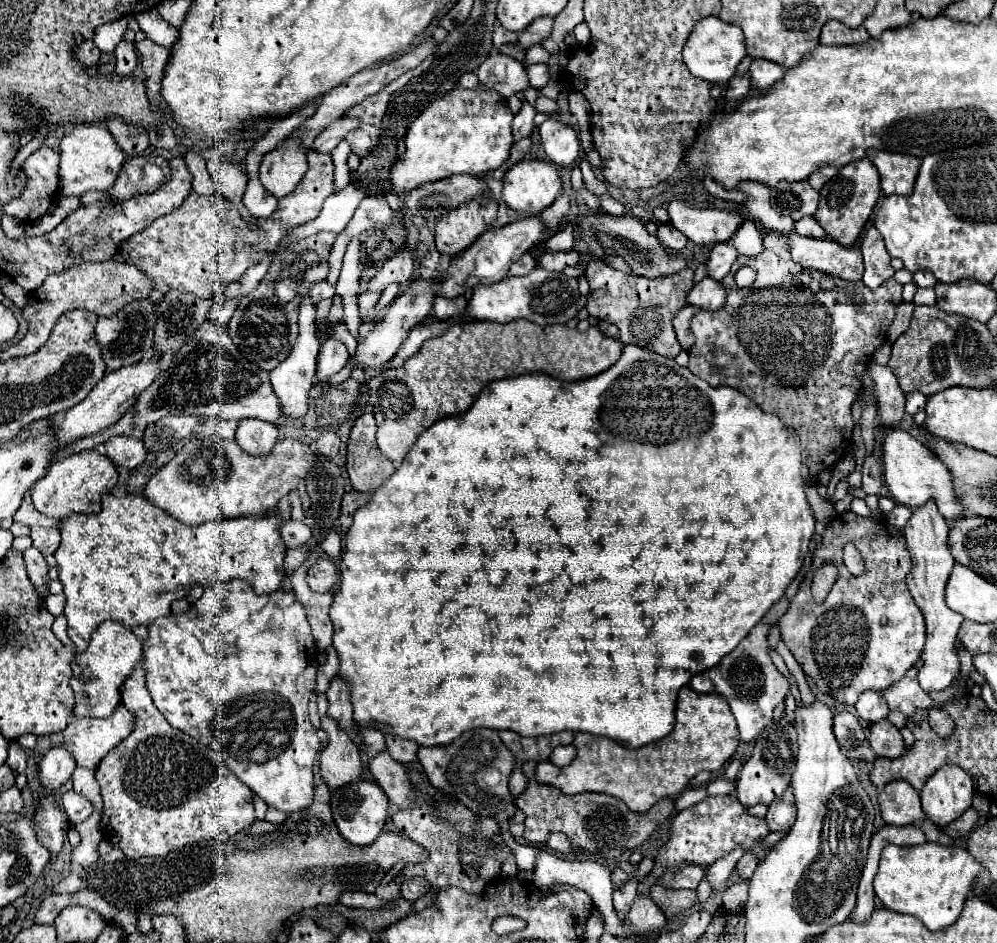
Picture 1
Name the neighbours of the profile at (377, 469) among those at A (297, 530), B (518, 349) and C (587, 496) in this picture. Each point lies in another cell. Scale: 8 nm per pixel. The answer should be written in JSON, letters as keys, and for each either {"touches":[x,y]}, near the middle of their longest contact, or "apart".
{"A":"apart","B":{"touches":[375,437]},"C":{"touches":[385,481]}}

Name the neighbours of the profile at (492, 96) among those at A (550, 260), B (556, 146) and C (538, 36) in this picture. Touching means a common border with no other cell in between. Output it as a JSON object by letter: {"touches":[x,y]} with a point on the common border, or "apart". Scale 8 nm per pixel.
{"A":"apart","B":"apart","C":"apart"}

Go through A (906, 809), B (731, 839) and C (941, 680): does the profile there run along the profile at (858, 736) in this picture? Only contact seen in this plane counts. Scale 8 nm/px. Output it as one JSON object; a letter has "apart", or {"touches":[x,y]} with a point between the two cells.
{"A":"apart","B":"apart","C":"apart"}

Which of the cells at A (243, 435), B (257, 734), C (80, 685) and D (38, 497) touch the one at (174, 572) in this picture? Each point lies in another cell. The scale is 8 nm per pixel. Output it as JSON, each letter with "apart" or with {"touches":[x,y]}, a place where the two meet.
{"A":"apart","B":{"touches":[245,582]},"C":{"touches":[98,626]},"D":{"touches":[88,513]}}

